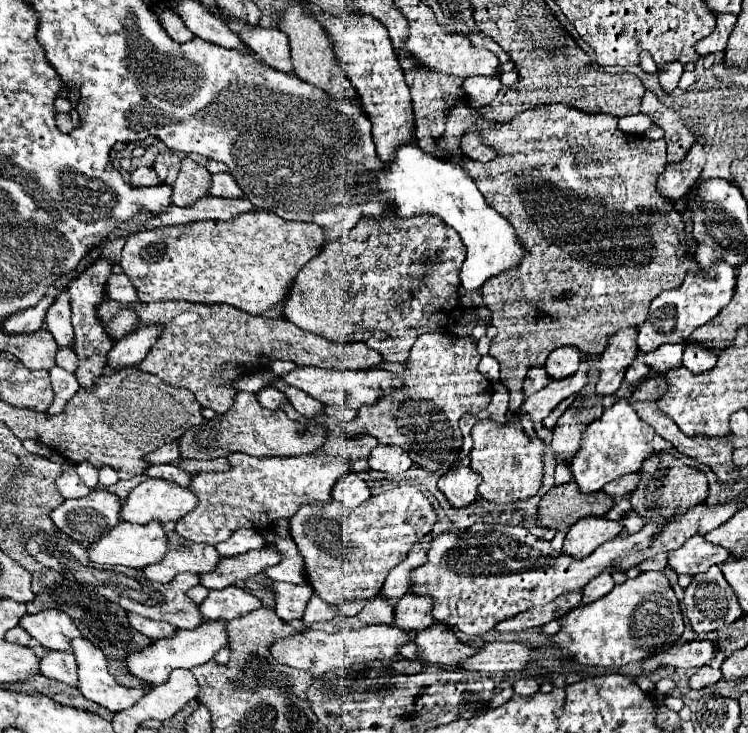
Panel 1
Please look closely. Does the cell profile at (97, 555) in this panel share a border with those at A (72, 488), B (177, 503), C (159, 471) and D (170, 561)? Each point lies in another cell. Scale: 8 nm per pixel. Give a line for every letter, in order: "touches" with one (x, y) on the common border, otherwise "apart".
A: apart
B: touches (141, 524)
C: apart
D: touches (165, 551)

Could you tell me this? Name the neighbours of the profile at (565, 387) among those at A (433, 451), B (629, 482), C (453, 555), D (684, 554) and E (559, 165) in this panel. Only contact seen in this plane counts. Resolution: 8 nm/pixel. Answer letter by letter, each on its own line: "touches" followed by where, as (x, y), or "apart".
A: apart
B: apart
C: apart
D: apart
E: touches (519, 407)

